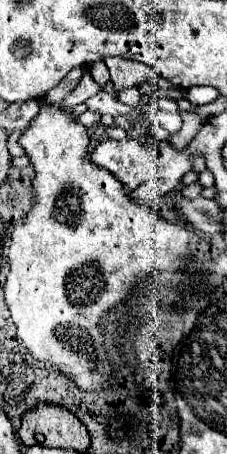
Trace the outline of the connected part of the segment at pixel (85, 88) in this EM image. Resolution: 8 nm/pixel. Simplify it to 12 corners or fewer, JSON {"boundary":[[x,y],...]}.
{"boundary":[[87,69],[79,85],[61,105],[71,109],[85,103],[102,88],[91,79]]}

